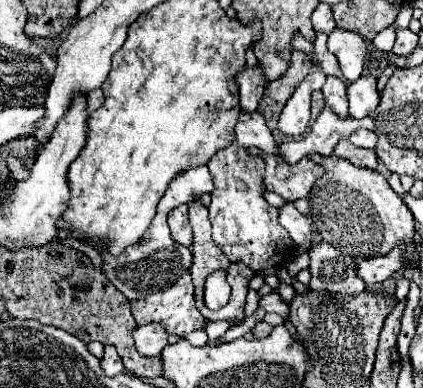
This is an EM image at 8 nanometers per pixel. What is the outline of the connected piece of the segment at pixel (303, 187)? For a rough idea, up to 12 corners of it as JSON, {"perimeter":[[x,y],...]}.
{"perimeter":[[265,156],[267,190],[289,202],[307,198],[325,172],[309,156],[287,164]]}

